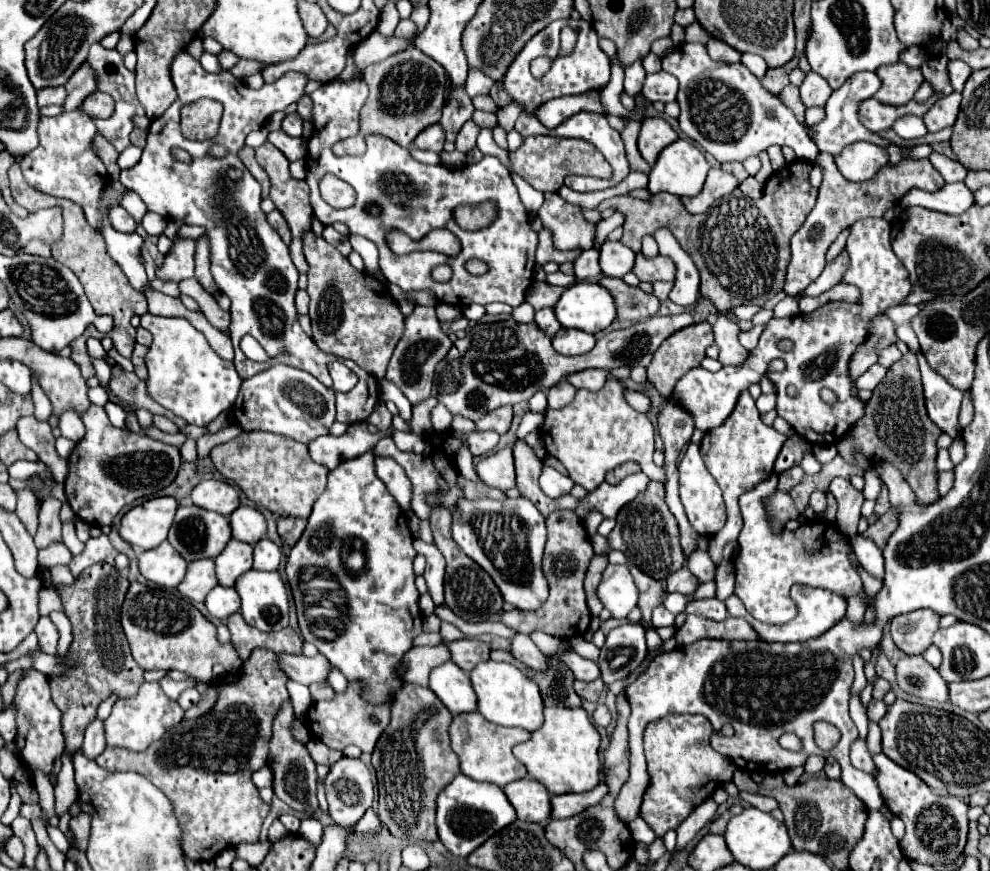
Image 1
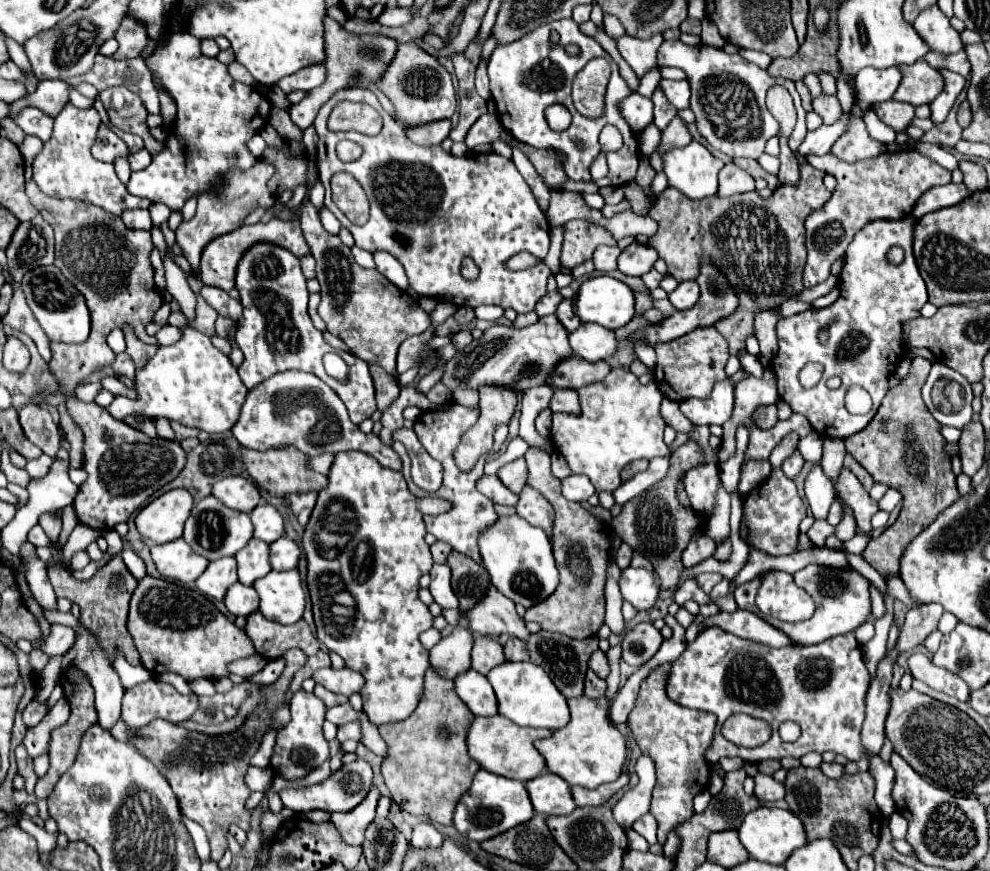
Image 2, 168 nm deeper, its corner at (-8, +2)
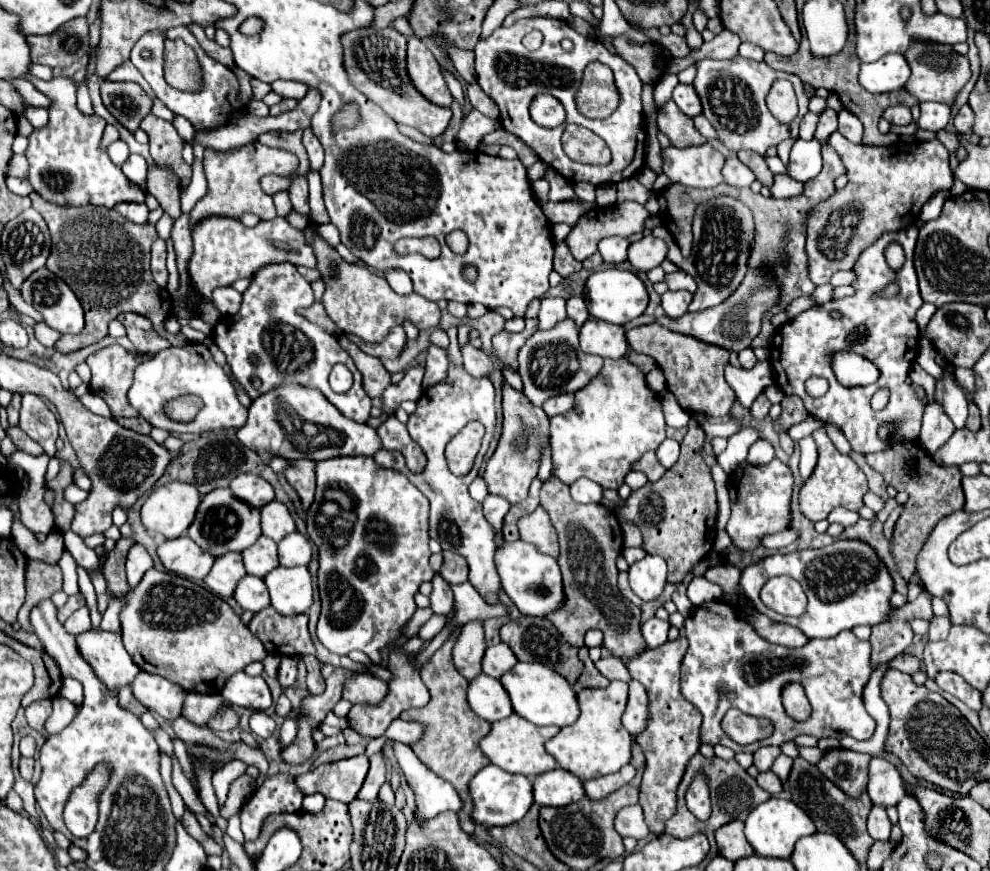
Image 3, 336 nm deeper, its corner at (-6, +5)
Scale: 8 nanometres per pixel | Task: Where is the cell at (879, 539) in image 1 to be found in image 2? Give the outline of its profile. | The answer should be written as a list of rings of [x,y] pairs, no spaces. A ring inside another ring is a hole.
[[[912,358],[908,376],[902,378],[898,386],[888,390],[872,422],[862,432],[844,440],[846,452],[860,462],[876,482],[890,484],[902,492],[902,510],[898,520],[880,536],[872,538],[862,552],[862,556],[884,578],[898,574],[898,560],[902,556],[902,548],[906,548],[906,542],[918,536],[926,524],[934,522],[936,516],[960,496],[956,490],[956,476],[950,466],[950,456],[944,448],[946,440],[942,440],[940,434],[940,424],[932,418],[920,396],[920,388],[926,382],[930,366],[932,364],[926,358]]]

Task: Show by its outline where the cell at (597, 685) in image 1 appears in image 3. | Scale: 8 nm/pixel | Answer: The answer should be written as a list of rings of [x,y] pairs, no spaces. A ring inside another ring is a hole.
[[[580,647],[578,651],[580,661],[584,663],[584,671],[576,681],[576,687],[584,689],[584,687],[606,687],[610,681],[596,669],[596,665],[592,663],[592,659],[588,657],[588,647]]]

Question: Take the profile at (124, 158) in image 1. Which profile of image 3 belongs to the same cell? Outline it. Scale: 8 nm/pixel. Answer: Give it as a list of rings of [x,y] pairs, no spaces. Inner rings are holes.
[[[132,153],[132,155],[128,157],[128,161],[122,165],[122,171],[124,171],[124,175],[126,175],[130,181],[134,181],[134,183],[140,185],[142,189],[146,189],[146,173],[148,173],[148,169],[146,169],[146,159],[144,159],[142,155]]]

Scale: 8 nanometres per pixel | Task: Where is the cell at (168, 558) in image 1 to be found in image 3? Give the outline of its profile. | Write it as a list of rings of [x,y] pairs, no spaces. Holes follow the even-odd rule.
[[[186,535],[162,543],[158,547],[158,557],[162,559],[162,563],[168,571],[172,571],[180,577],[188,577],[190,581],[204,579],[214,565],[214,557],[210,553],[202,551]]]

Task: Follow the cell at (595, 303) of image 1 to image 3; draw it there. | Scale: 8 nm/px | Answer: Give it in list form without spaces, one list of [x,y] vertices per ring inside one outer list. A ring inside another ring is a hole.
[[[602,269],[596,271],[588,277],[586,281],[586,295],[590,301],[590,315],[608,323],[616,323],[616,325],[624,325],[636,317],[640,317],[644,313],[644,309],[648,307],[648,291],[644,281],[626,269]]]

